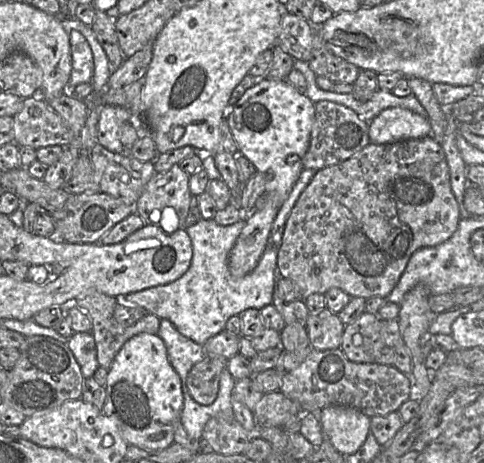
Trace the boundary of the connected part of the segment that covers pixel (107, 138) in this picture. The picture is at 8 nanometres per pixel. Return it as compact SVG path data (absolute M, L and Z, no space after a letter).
M106 105L98 121L98 143L107 150L123 154L127 150L121 142L121 127L129 122L131 112L124 107Z

